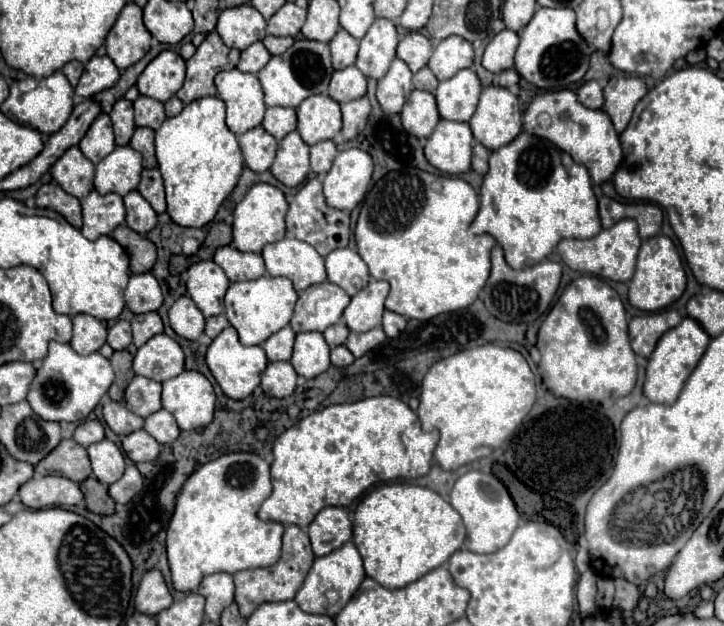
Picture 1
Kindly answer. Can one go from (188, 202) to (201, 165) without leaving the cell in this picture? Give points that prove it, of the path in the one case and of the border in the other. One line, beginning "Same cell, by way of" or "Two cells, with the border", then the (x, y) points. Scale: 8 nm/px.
Same cell, by way of (200, 185)

